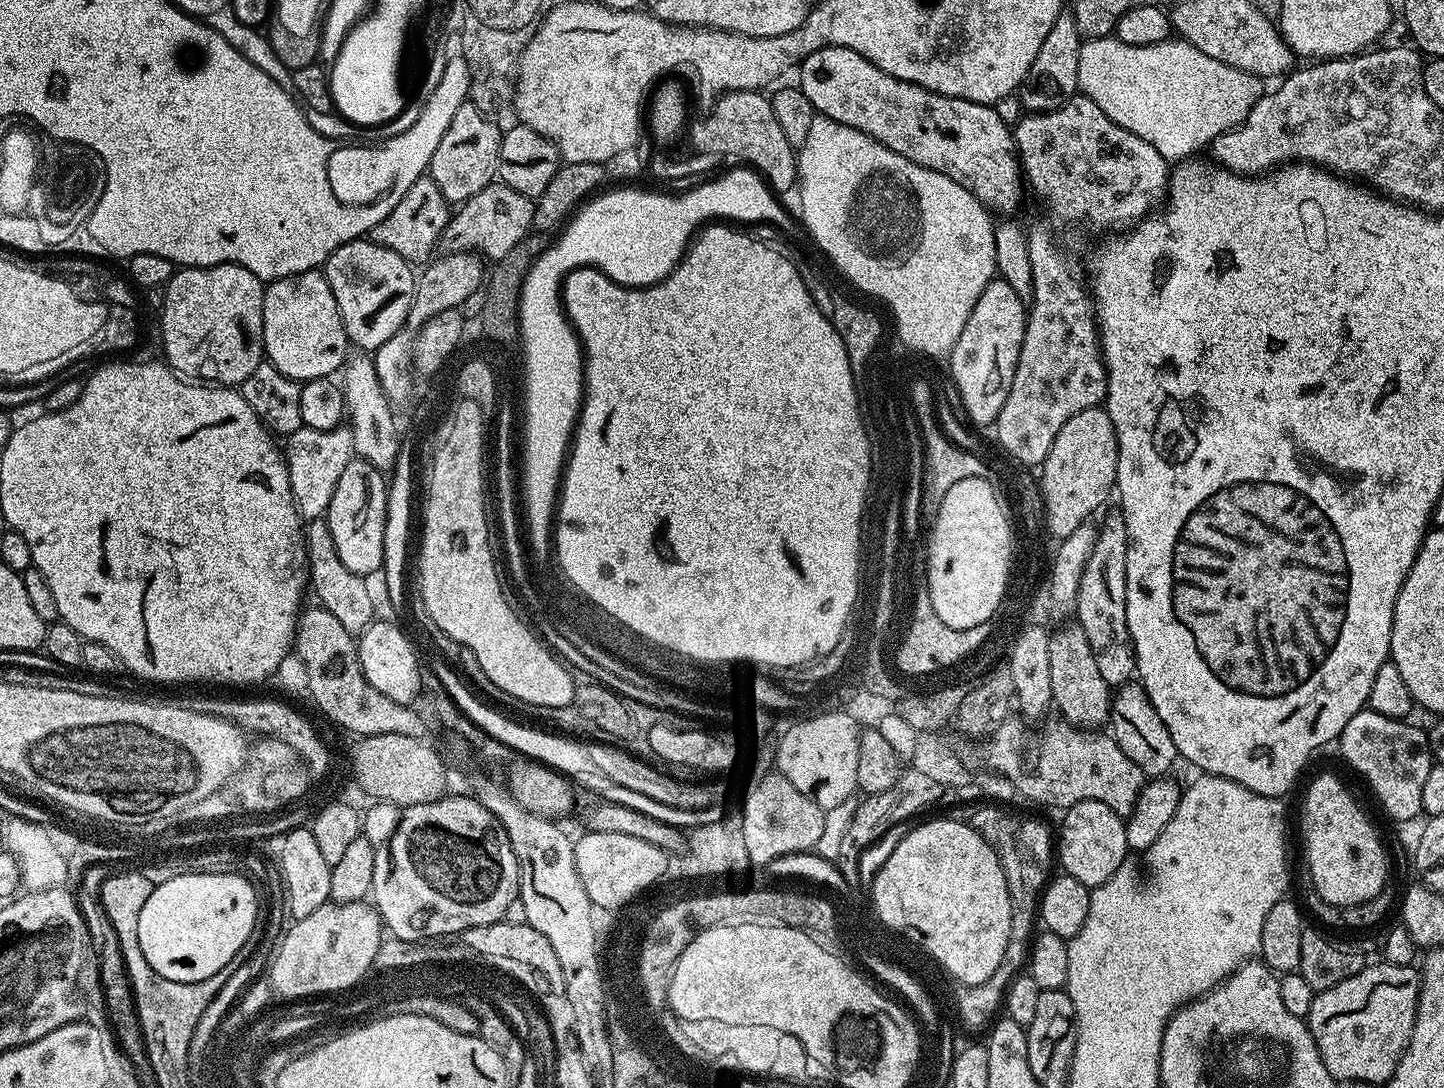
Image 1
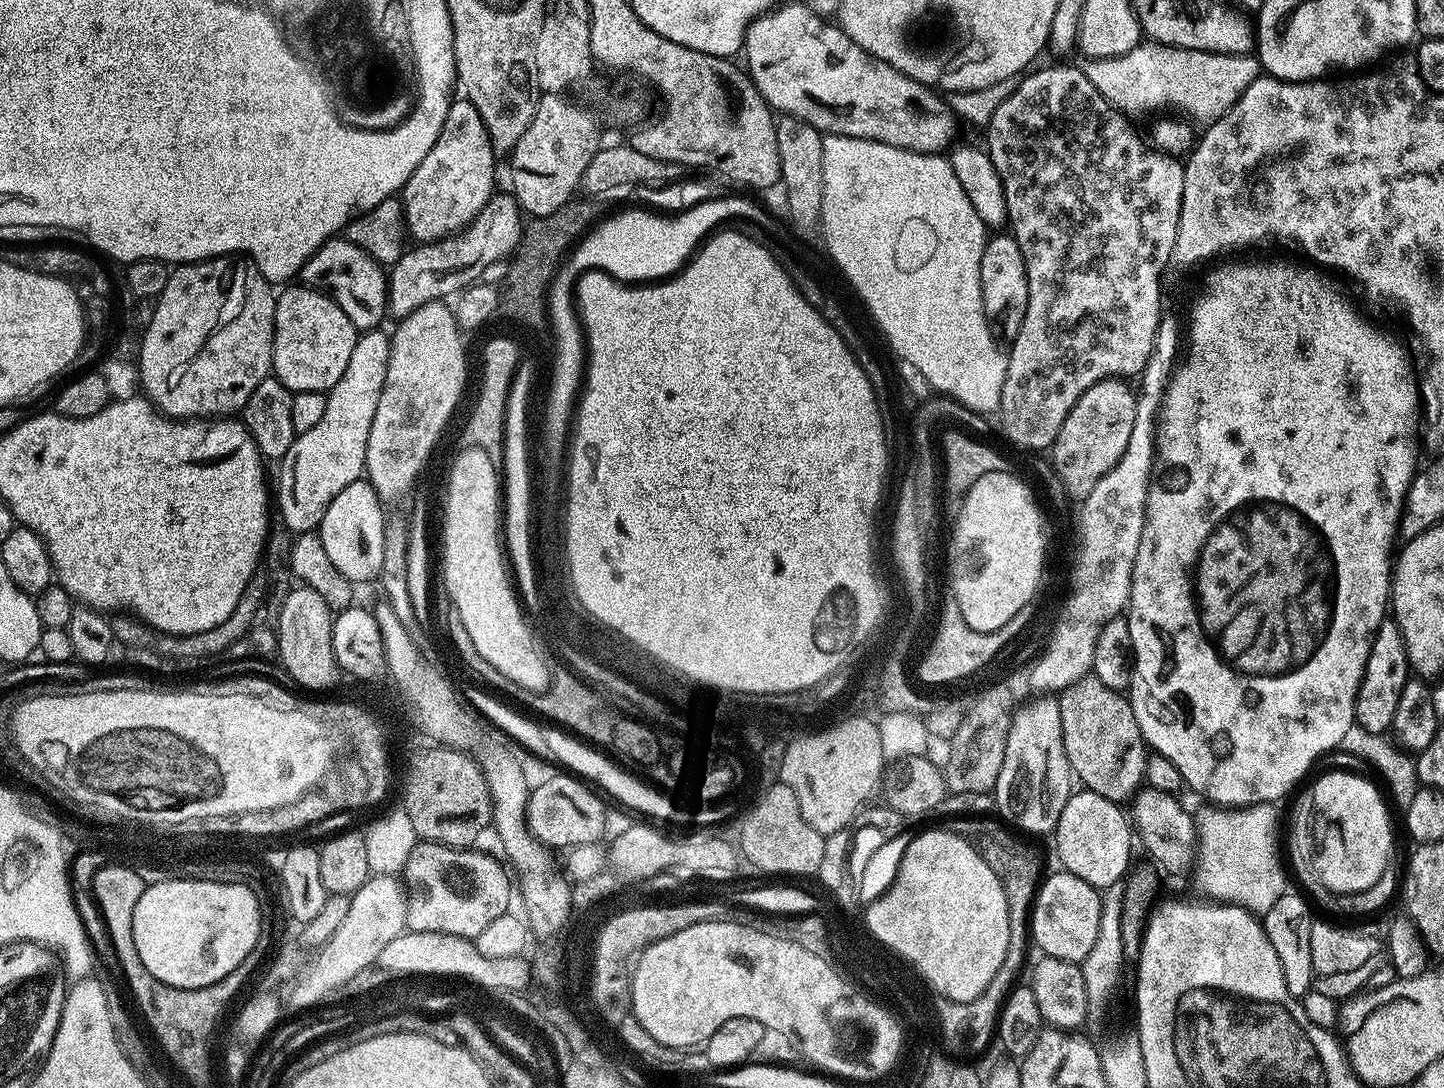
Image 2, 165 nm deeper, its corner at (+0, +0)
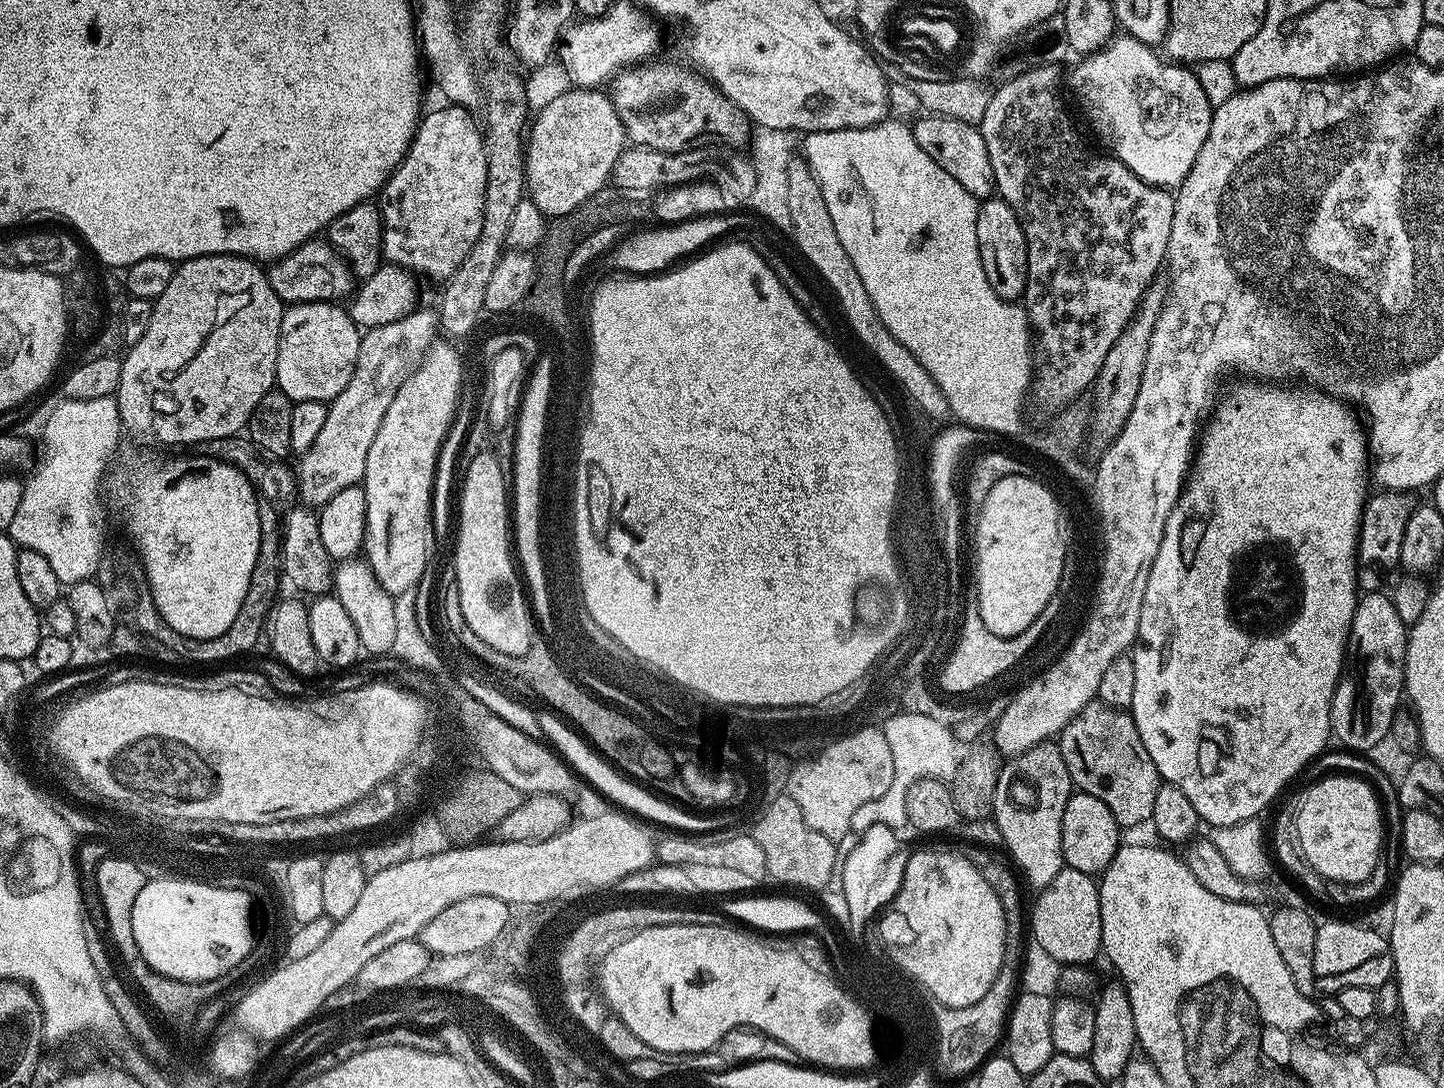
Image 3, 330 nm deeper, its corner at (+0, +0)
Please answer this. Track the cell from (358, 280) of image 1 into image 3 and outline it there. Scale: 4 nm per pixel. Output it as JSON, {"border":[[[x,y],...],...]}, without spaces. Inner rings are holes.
{"border":[[[324,238],[310,239],[290,254],[271,261],[266,271],[274,294],[288,306],[319,300],[336,302],[341,299],[339,296],[347,297],[354,288],[354,277],[347,264]]]}

